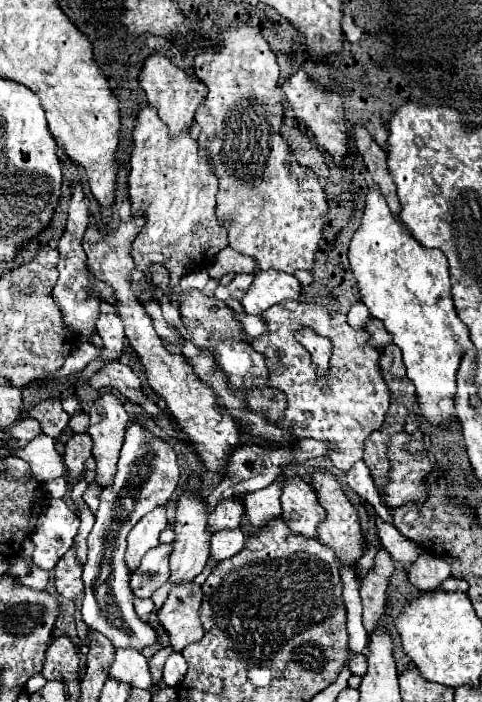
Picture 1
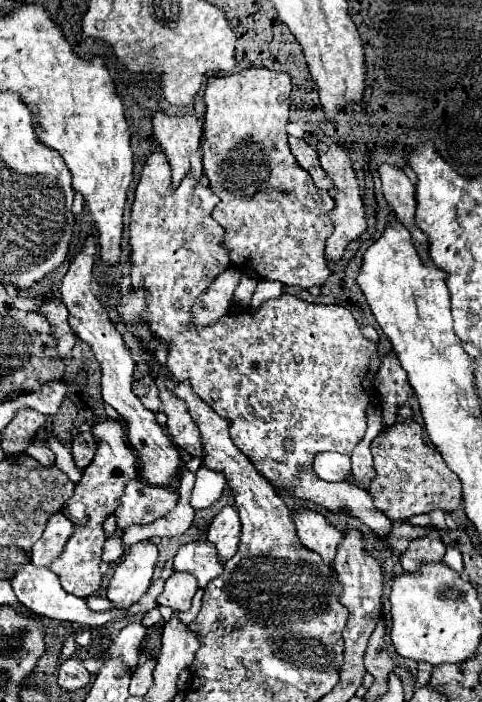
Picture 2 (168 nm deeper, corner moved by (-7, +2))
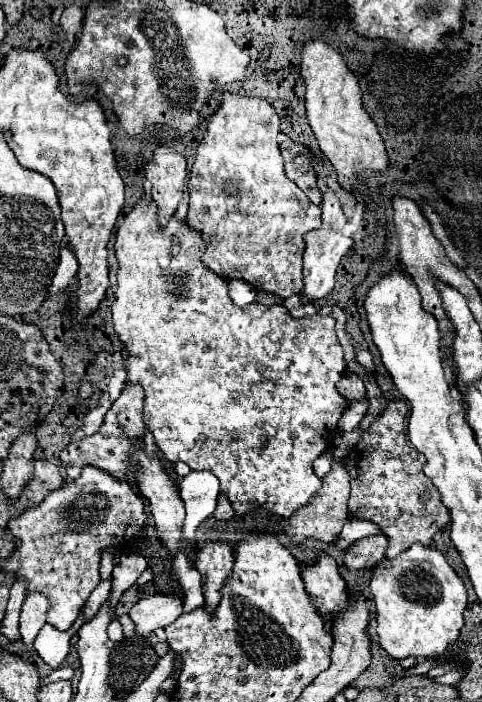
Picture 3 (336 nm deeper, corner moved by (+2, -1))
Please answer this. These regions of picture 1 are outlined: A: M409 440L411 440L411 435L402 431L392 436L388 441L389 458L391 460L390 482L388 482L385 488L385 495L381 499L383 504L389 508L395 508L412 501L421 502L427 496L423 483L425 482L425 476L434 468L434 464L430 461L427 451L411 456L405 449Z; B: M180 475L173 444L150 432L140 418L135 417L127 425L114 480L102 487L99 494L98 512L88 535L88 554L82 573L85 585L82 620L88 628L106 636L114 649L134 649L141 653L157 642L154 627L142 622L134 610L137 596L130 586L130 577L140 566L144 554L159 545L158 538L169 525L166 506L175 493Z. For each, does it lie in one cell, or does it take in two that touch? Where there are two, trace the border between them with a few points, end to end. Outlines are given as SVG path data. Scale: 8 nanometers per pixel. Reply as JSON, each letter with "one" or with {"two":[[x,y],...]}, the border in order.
{"A":"one","B":{"two":[[165,506],[159,505],[150,509],[129,530],[124,559],[132,571]]}}

